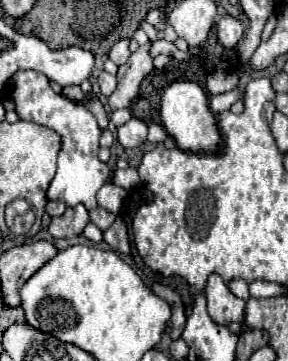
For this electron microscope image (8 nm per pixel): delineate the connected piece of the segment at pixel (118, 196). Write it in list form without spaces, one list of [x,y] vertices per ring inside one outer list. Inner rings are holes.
[[[104,183],[96,195],[98,199],[98,205],[112,211],[112,213],[120,213],[122,209],[122,203],[124,203],[124,197],[126,197],[126,191],[114,183]]]

